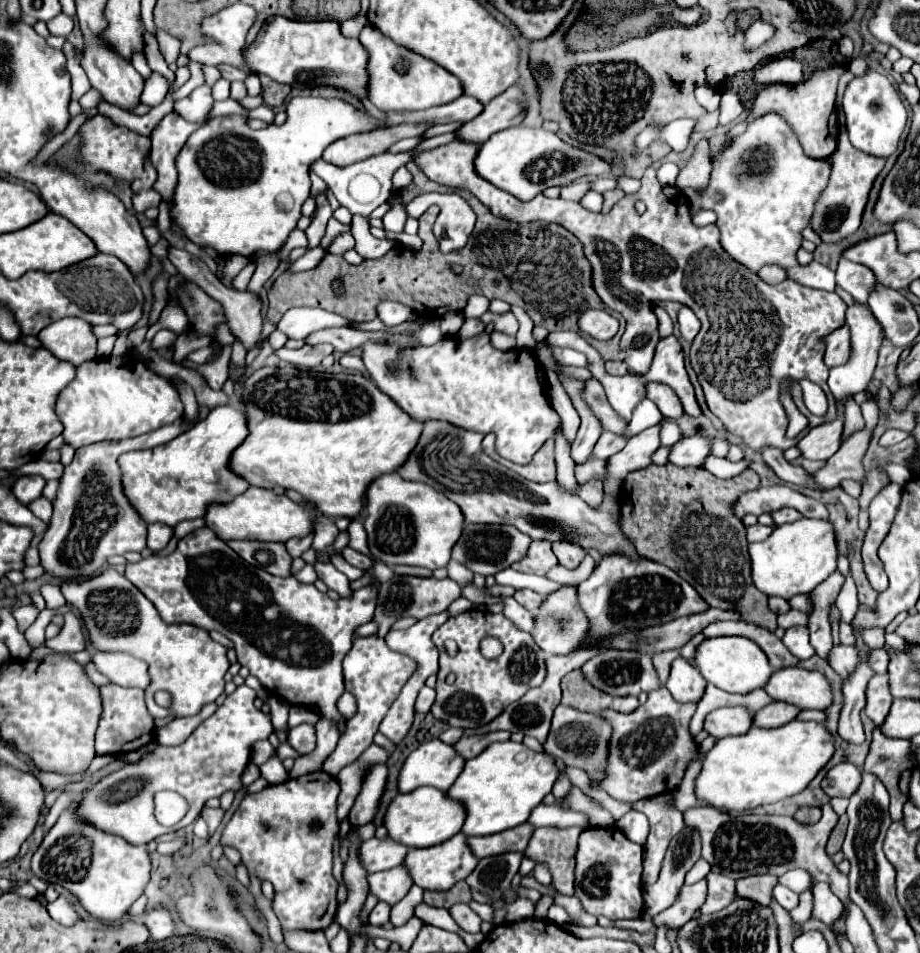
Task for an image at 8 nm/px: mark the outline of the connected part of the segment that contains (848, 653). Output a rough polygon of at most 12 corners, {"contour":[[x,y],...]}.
{"contour":[[835,646],[829,664],[843,682],[855,672],[861,658],[853,646]]}

